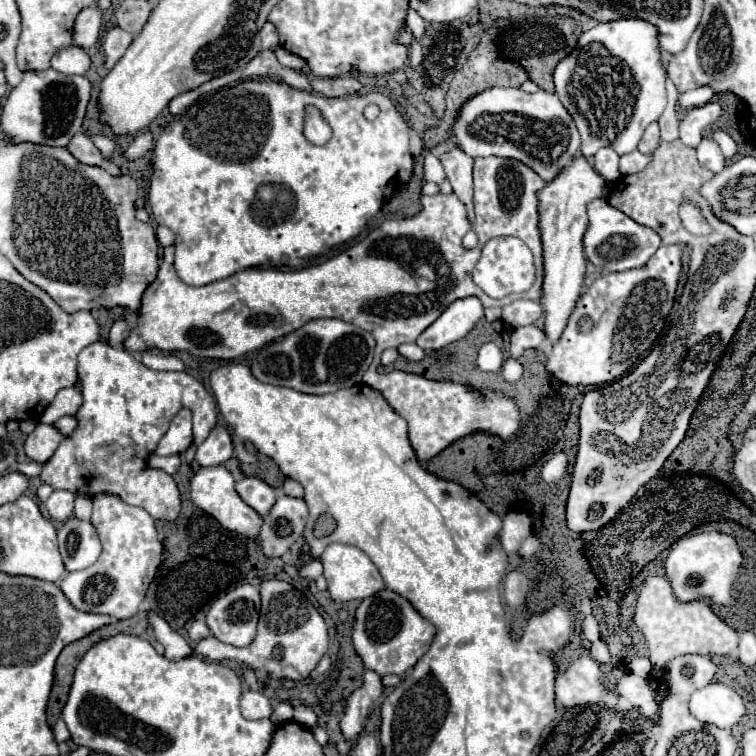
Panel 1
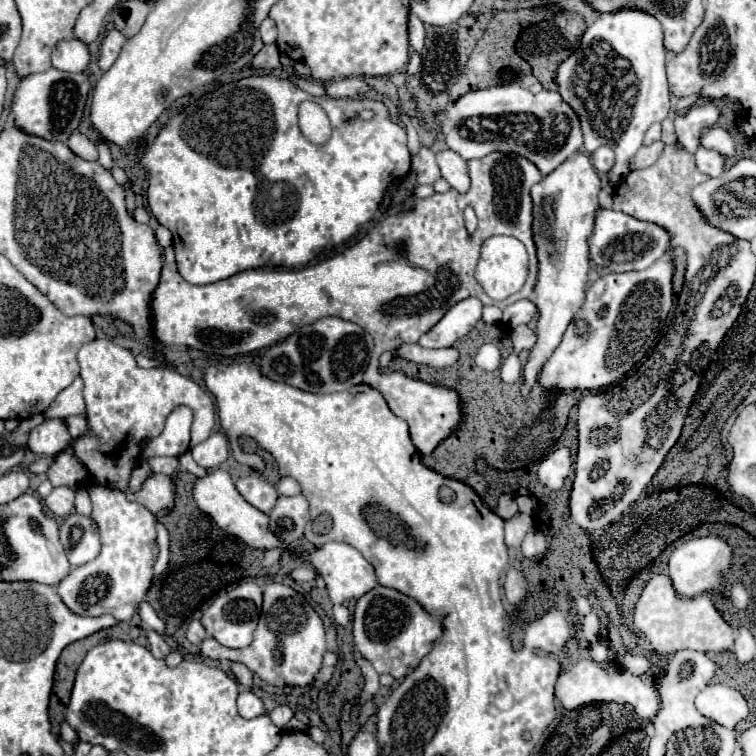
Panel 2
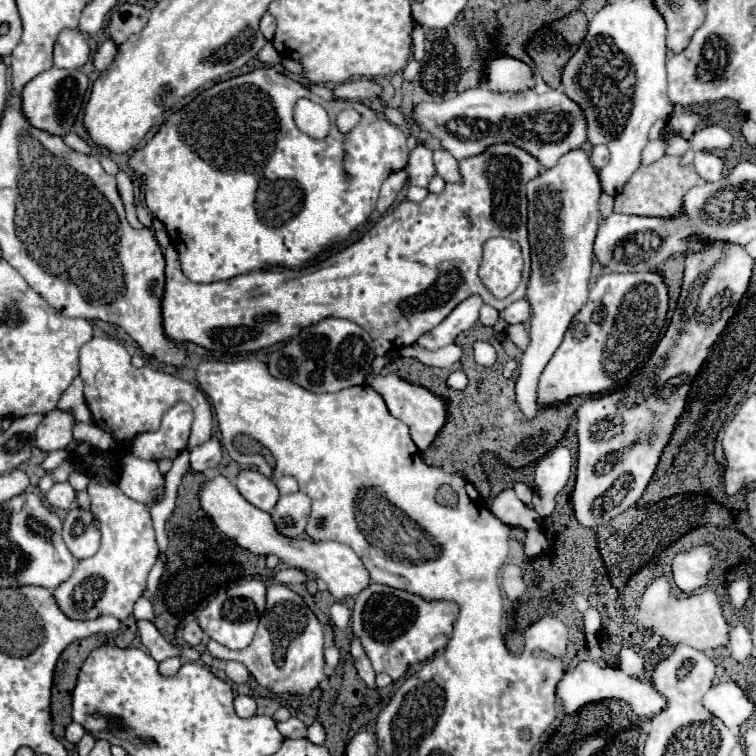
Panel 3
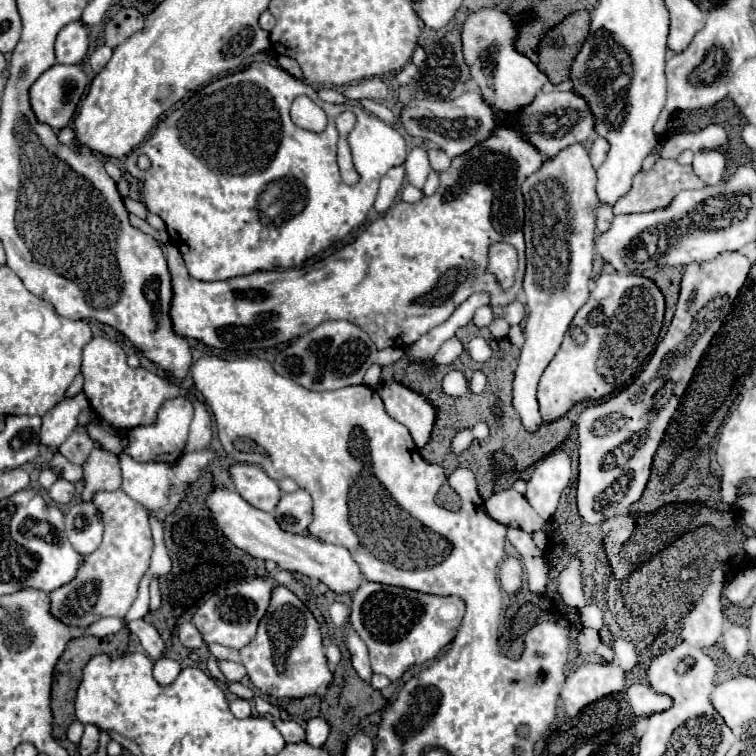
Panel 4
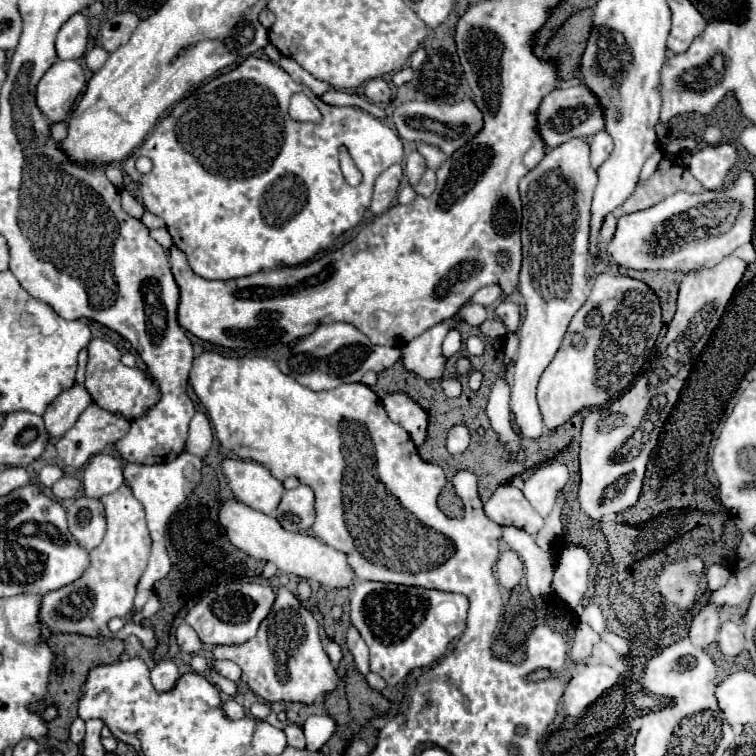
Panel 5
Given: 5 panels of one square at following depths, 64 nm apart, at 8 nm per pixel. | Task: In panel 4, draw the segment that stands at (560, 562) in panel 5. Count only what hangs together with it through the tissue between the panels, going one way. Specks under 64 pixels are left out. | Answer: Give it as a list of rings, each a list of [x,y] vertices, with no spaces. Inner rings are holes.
[[[568,560],[568,566],[558,576],[558,590],[568,606],[577,610],[586,605],[586,598],[582,594],[582,576],[580,576],[580,560]]]

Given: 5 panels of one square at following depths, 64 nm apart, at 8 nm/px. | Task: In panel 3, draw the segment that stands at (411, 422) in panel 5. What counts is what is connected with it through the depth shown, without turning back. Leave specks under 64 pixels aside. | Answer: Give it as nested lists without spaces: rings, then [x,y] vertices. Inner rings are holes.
[[[368,369],[365,383],[372,386],[384,398],[384,402],[386,402],[392,416],[396,416],[398,420],[408,424],[412,440],[418,446],[418,450],[422,450],[422,452],[428,450],[430,444],[434,442],[434,438],[438,436],[438,432],[442,430],[442,426],[448,420],[448,404],[446,404],[446,400],[442,396],[434,394],[432,390],[424,388],[424,386],[418,386],[418,384],[411,384],[406,380],[402,380],[398,375],[396,382],[393,379],[393,384],[391,384],[391,376],[370,376],[370,372],[371,369]]]

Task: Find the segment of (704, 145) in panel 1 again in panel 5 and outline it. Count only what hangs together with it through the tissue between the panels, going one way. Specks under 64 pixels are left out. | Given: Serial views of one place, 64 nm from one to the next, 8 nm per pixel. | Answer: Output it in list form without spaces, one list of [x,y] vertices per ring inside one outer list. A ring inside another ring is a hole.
[[[718,144],[694,152],[688,168],[702,182],[706,190],[716,190],[722,186],[734,162],[736,162],[736,148],[732,144]]]

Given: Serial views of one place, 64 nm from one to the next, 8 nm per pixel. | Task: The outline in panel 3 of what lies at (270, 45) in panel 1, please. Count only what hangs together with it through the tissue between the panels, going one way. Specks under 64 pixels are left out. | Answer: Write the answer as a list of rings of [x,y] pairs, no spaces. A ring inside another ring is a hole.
[[[266,14],[266,16],[260,20],[260,32],[264,34],[266,40],[272,40],[272,38],[274,38],[274,32],[276,32],[276,20],[274,20],[270,14]]]

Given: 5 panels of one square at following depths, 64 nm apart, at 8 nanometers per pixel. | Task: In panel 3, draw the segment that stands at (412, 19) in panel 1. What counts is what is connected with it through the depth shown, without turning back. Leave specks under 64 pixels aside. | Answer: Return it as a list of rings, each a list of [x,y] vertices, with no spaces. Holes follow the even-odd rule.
[[[414,24],[412,46],[414,46],[414,58],[416,60],[422,60],[424,58],[424,30],[422,30],[420,24]]]

